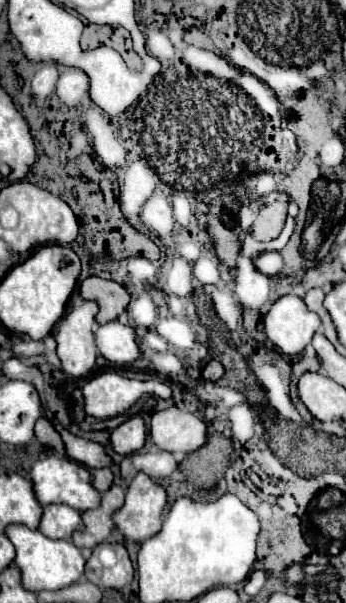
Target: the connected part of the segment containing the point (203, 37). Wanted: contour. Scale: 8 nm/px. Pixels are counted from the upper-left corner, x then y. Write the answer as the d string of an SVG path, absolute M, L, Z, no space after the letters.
M198 28L188 30L188 32L186 32L186 36L184 36L184 40L186 40L186 44L192 44L192 46L196 46L196 48L204 48L204 50L218 52L218 50L216 50L216 46L214 46L214 42L210 40L210 36L208 36L208 34L204 34L204 32L202 32L202 30L198 30Z

